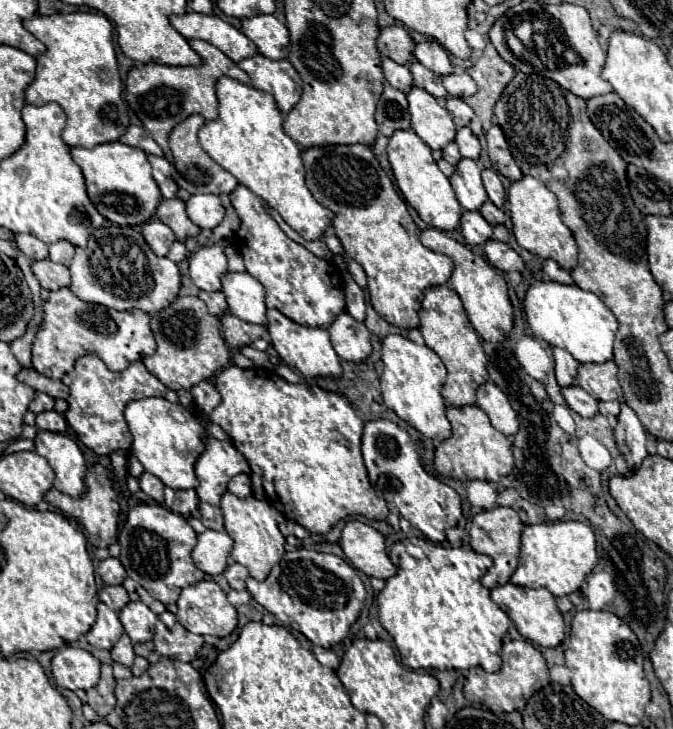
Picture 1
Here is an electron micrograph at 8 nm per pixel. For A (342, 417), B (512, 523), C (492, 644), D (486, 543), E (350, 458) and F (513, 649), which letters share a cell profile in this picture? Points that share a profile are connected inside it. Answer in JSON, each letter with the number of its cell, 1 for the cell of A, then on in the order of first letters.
{"A":1,"B":2,"C":3,"D":2,"E":1,"F":4}

